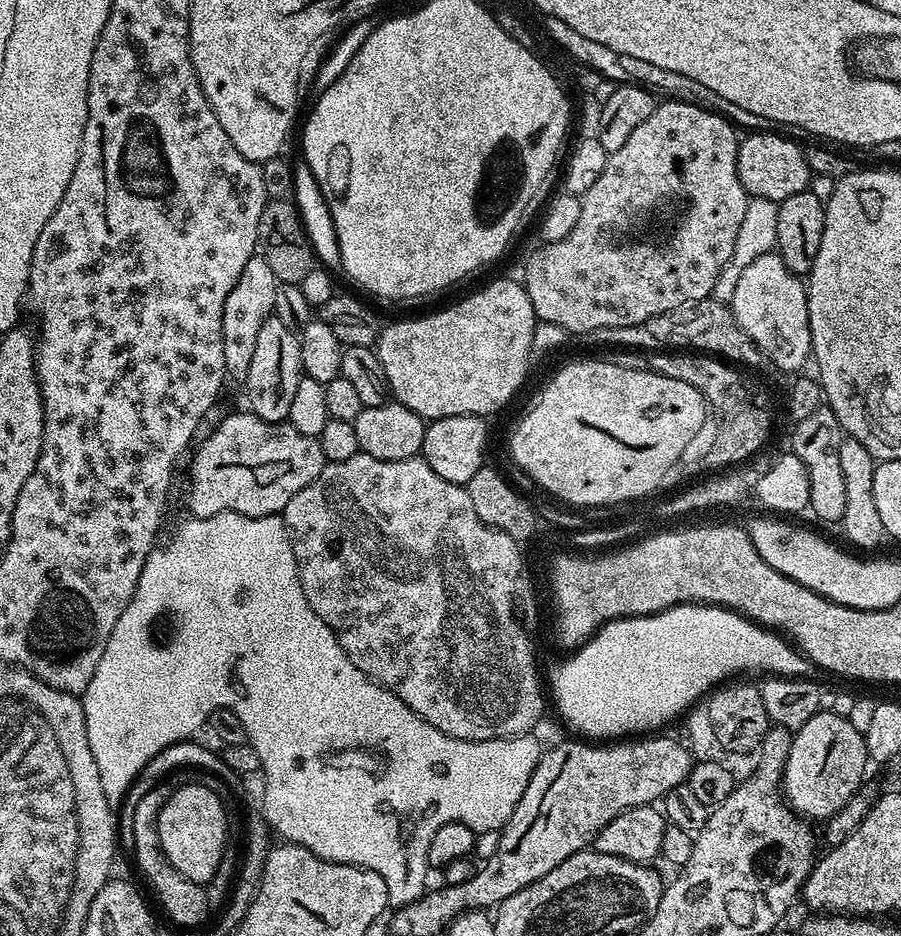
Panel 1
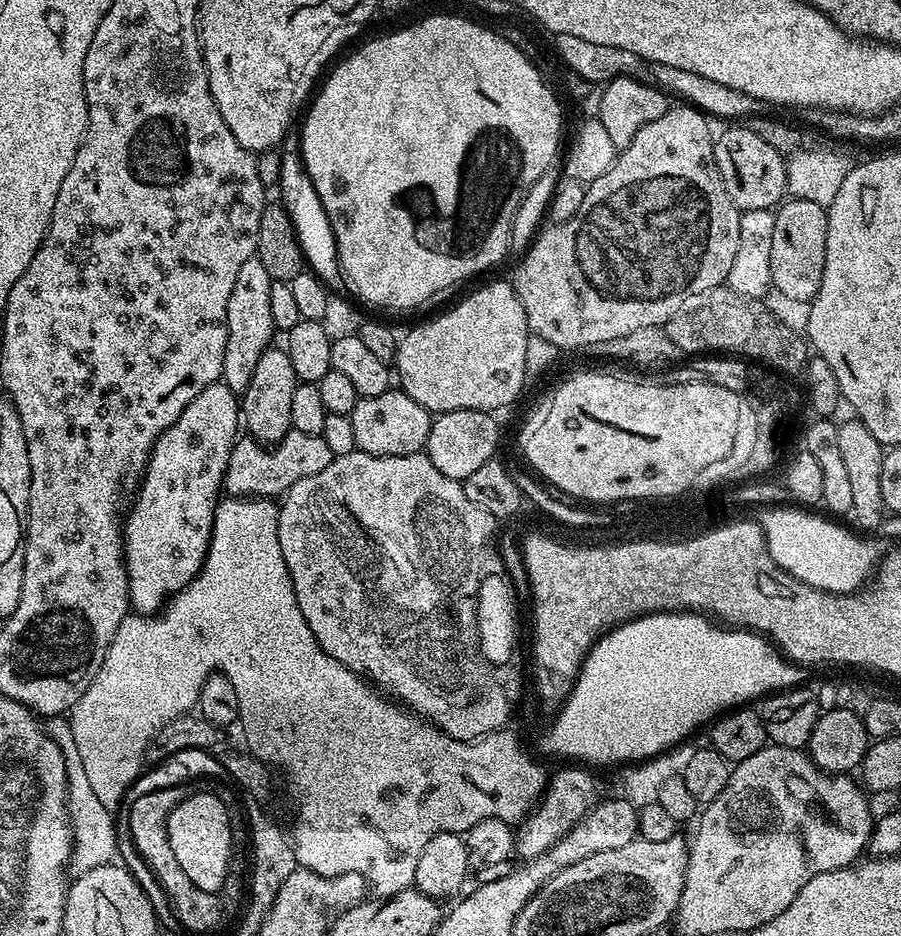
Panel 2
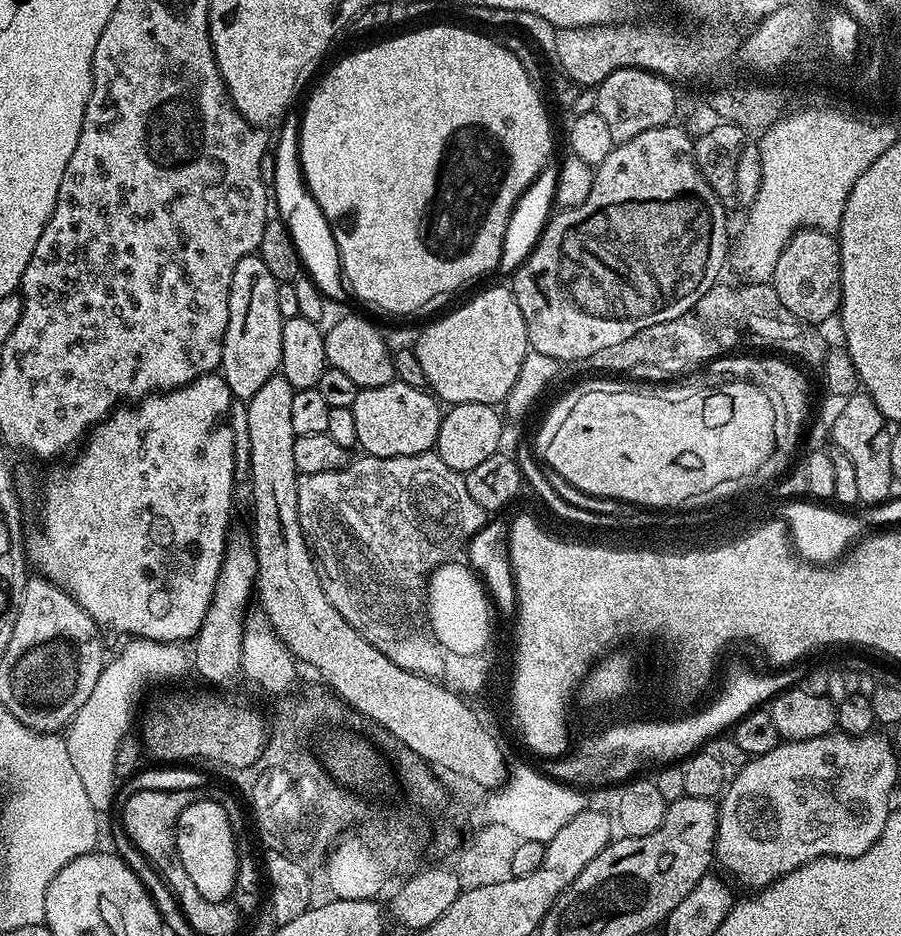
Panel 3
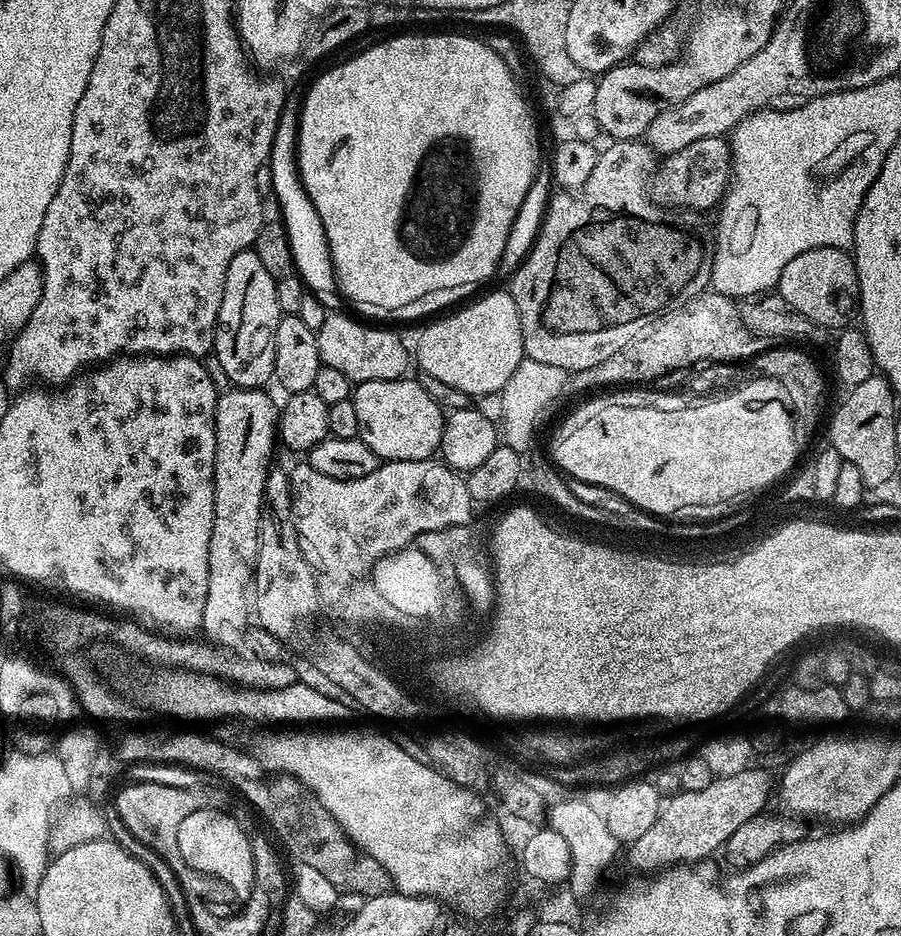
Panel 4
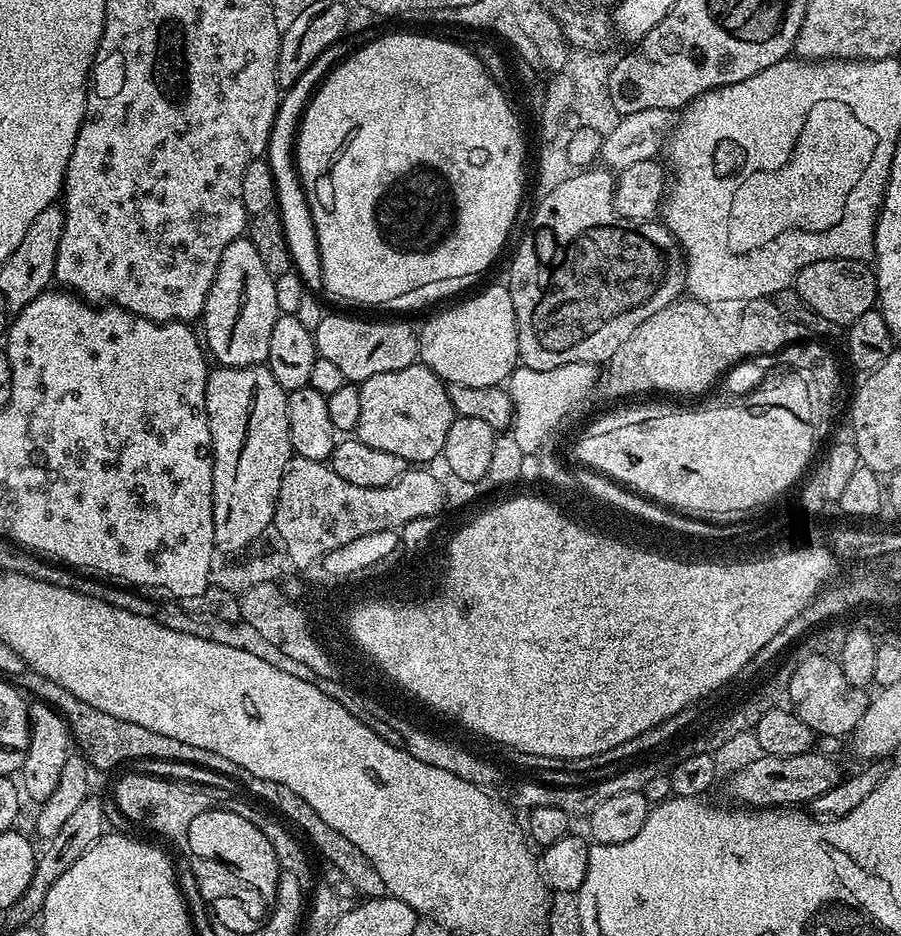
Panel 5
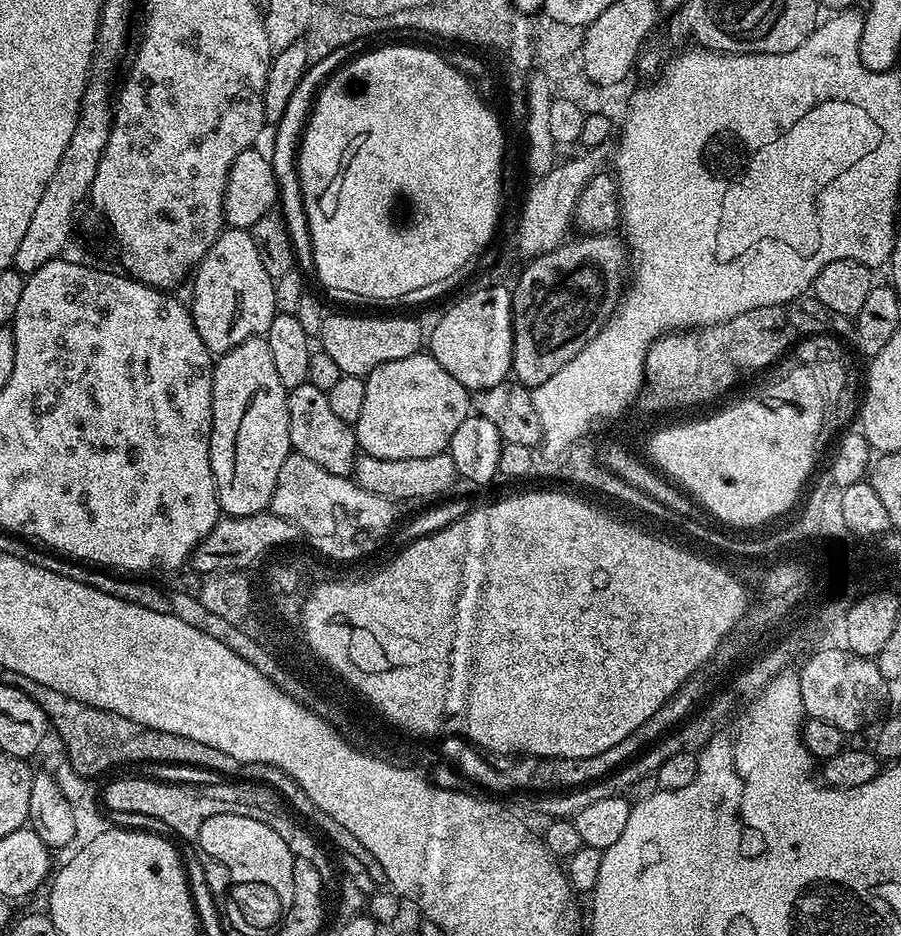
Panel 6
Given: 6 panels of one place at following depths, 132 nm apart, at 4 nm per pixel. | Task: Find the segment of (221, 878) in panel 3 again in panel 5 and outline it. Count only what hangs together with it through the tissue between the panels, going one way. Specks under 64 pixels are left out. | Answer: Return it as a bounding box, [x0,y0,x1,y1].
[186,808,281,896]

